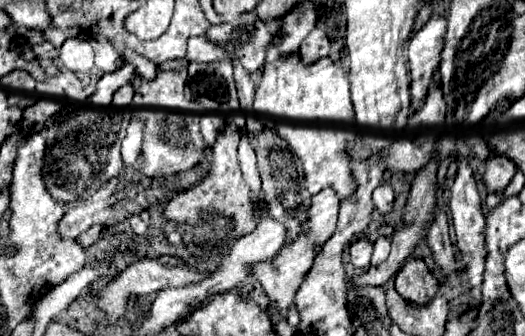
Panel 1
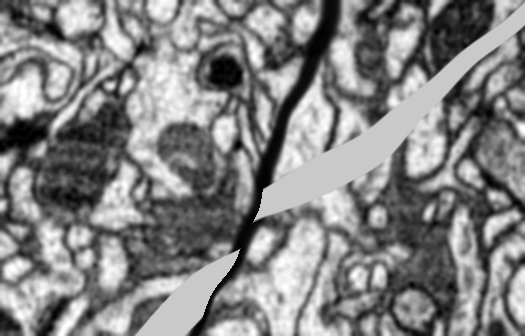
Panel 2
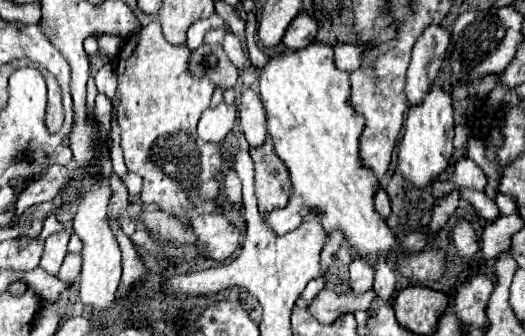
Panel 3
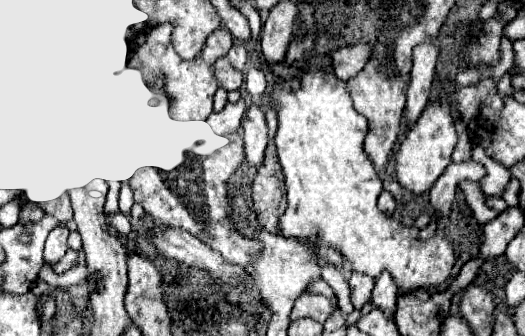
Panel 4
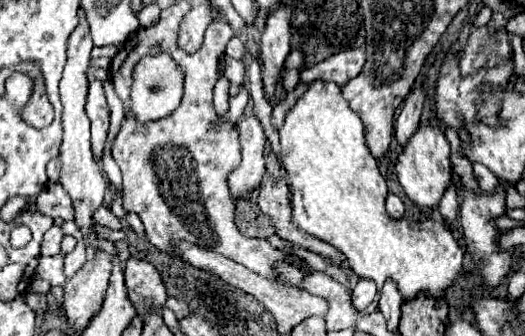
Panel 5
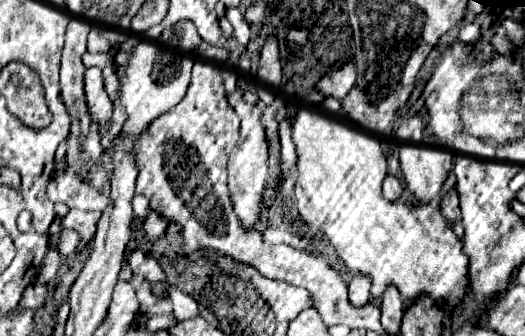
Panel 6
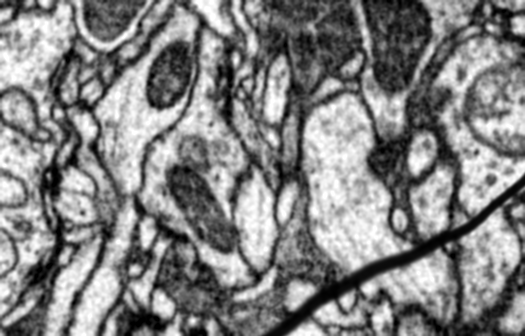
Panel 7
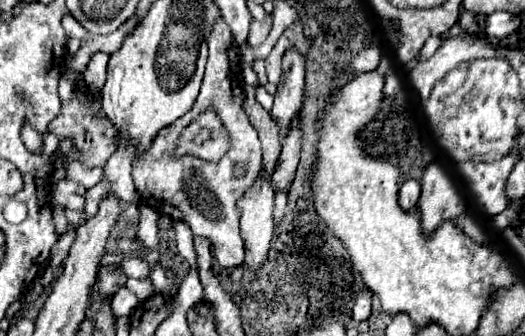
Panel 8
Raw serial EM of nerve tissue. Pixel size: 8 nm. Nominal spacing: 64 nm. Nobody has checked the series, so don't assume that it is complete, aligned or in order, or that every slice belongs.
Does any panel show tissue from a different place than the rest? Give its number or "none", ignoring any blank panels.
none

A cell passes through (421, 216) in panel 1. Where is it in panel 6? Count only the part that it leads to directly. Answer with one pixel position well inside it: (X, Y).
(288, 302)

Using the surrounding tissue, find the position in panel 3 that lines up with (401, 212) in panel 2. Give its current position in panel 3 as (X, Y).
(402, 206)

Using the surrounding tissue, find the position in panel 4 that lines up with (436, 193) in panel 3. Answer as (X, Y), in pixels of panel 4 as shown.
(436, 188)

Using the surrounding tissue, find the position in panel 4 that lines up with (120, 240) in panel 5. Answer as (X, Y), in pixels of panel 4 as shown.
(125, 239)

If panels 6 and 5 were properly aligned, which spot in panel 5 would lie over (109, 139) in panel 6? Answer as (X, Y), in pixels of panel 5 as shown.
(106, 147)

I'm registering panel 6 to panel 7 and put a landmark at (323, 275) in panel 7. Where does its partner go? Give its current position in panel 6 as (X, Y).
(312, 246)

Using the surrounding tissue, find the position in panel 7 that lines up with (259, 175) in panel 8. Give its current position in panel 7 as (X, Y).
(257, 192)

